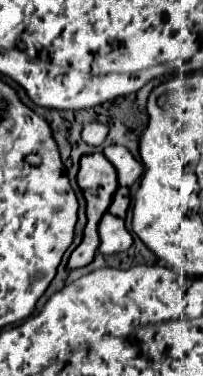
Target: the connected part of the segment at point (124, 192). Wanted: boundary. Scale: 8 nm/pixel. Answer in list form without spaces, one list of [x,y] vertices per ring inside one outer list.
[[[119,187],[117,193],[115,193],[115,197],[113,197],[113,203],[111,203],[111,207],[109,207],[109,213],[125,219],[127,209],[129,209],[129,203],[131,203],[129,189],[127,189],[127,187]]]

